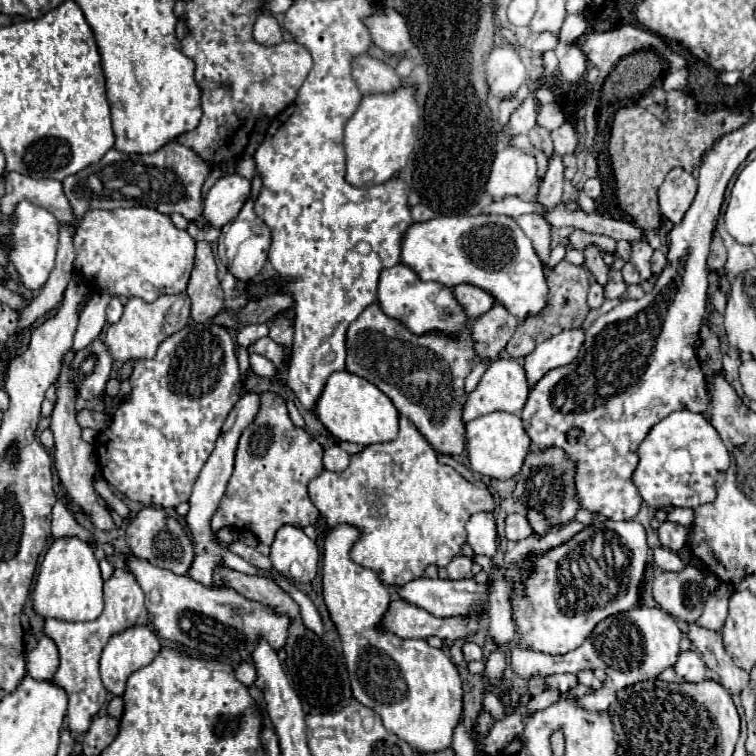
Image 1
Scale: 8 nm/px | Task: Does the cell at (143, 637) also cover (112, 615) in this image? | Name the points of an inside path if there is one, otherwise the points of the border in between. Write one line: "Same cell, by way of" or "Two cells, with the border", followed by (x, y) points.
Two cells, with the border (109, 696), (100, 675), (100, 659), (103, 648), (107, 645), (109, 638), (122, 632), (122, 629), (137, 624), (147, 625)

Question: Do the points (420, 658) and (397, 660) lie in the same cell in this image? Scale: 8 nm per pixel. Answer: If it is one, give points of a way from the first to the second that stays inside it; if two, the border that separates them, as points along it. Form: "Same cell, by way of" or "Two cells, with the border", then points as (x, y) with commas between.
Same cell, by way of (411, 663)

